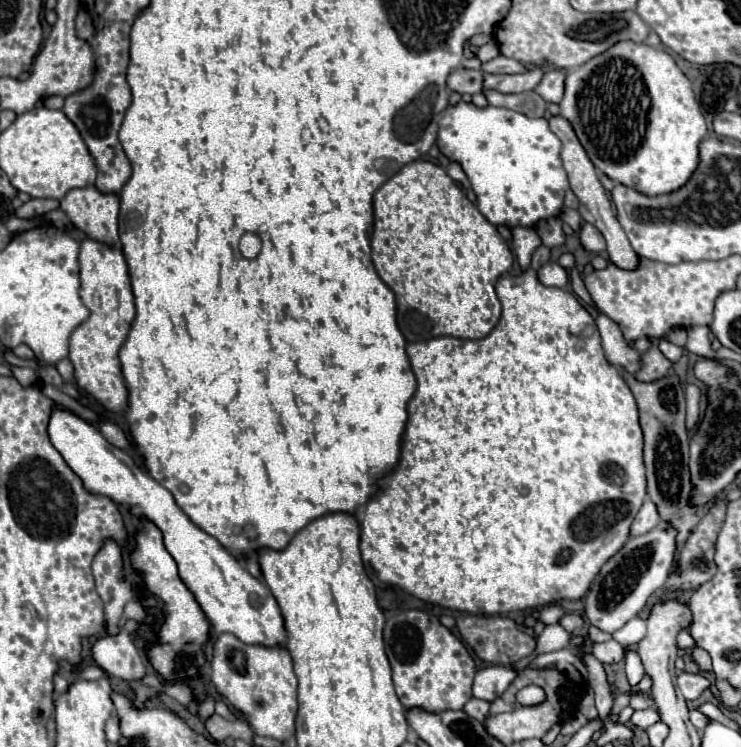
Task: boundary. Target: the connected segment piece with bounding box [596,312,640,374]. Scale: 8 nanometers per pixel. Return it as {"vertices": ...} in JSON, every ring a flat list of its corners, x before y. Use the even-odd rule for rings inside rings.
{"vertices":[[600,312,596,316,596,326,600,330,602,346,604,346,608,362,616,364,616,366,622,366,624,370,634,374,640,368,640,354,626,344,618,324,614,320,610,320,606,314]]}

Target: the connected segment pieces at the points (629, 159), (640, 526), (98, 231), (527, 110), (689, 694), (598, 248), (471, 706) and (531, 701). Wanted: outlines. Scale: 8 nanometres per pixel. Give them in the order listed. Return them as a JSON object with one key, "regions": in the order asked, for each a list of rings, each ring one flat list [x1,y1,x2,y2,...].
{"regions":[[[614,44,602,56,566,74,566,90,560,114,570,120,592,164,610,180,646,196,662,196,680,190,700,164,698,144,706,136,706,120,700,112,690,80,664,50,648,44]],[[646,498,646,502,642,504,642,508,640,508,640,512,638,512,638,516,636,516,636,520,634,520,630,532,632,532,632,536,646,534,646,532,650,532,650,528,654,528,654,524,658,524,658,522,660,522,658,508,656,508,656,504,654,504,650,498]],[[96,186,74,188,62,200,60,208,88,238,118,246,118,194,102,194]],[[482,90,488,104,510,108,522,112,526,116,544,116,546,102,536,92,522,92,522,94,502,94,496,90]],[[682,672,678,676,678,686,680,686,686,700,696,700,710,684,712,682,704,674,686,674,686,672]],[[590,224,590,228,582,228,580,230,580,242,582,242,582,246,588,250,588,252,594,252,594,254,600,254,604,248,602,248,602,244,604,244,604,240,598,240,598,232,594,232,594,226]],[[470,698,470,700,468,700,468,704,464,706,464,712,466,712,466,714,470,714,472,718,480,720,480,722,488,716,488,710,490,710,490,702,480,700,480,698]],[[526,686,526,688,522,688,522,690,516,694,516,700,518,700,520,704,526,704,526,706,540,704,544,698,546,698,546,696,544,696,542,688,538,688,538,686]]]}

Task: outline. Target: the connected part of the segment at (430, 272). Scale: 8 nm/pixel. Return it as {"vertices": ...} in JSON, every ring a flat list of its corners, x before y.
{"vertices":[[418,160,418,162,410,162,406,164,396,176,392,176,384,186,380,186,374,194,374,234,372,234,372,262,376,266,378,276,386,282,386,286,394,292,396,296,396,304,398,304,398,328,402,330,404,338,408,342,420,342,420,340,432,340,436,336,454,336,454,338,464,338,464,340,480,340,486,338,492,328,498,324,500,320,500,300,496,296,496,282,498,278,510,270,514,256,508,248,508,244,500,238,500,234,496,232,496,226,492,226,474,204,470,204,462,192,452,184,452,180,448,178,448,174,444,172,444,168,440,168,438,164,426,162,426,160]]}

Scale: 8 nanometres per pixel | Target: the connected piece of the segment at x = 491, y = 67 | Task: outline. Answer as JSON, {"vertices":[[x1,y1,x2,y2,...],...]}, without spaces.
{"vertices":[[496,56,494,60,488,60,482,64,482,72,484,74,518,74,518,72,524,72,526,68,518,62,518,60,512,60,512,58,506,58,506,56]]}

